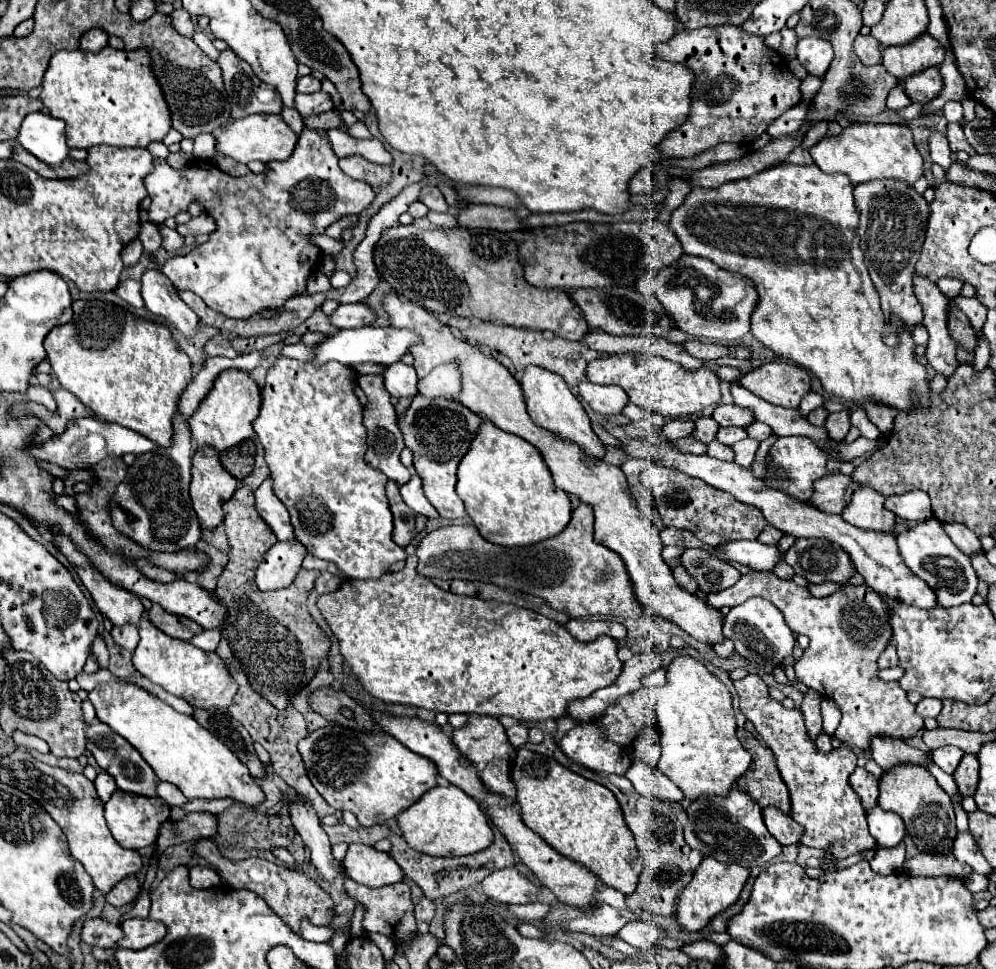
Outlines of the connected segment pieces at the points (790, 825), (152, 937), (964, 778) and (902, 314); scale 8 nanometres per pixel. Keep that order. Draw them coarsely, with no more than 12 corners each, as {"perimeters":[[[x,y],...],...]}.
{"perimeters":[[[775,807],[763,809],[769,833],[781,845],[799,843],[803,829]],[[125,919],[119,947],[145,949],[167,929],[151,919]],[[965,755],[955,769],[961,795],[975,795],[977,755]],[[901,181],[853,195],[885,321],[923,321],[913,273],[927,201]]]}

